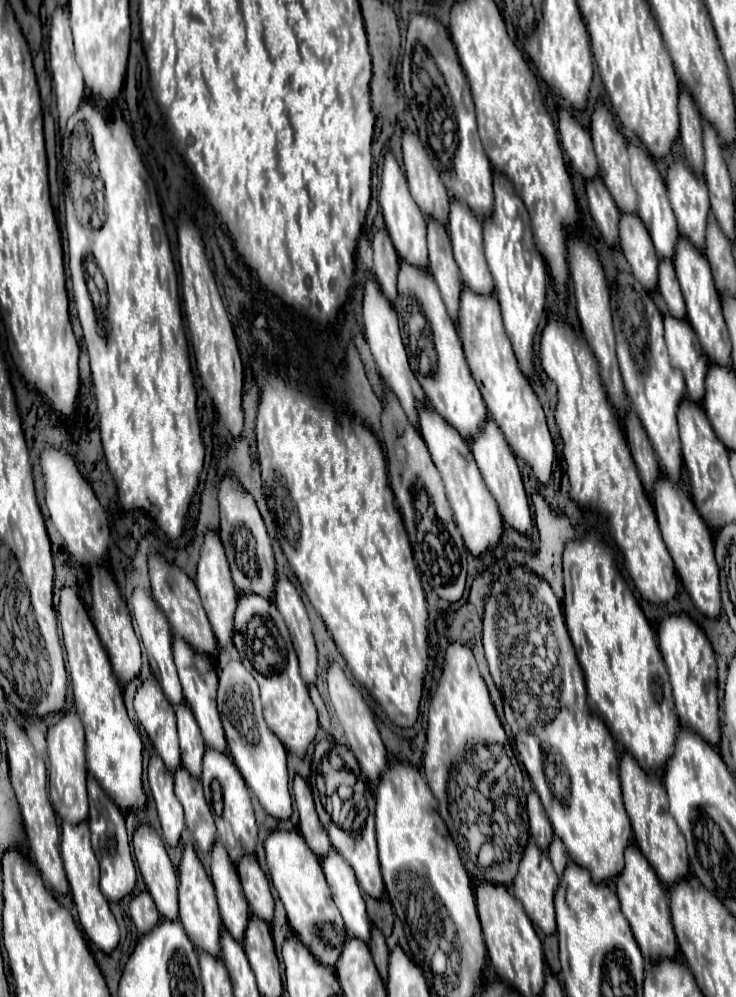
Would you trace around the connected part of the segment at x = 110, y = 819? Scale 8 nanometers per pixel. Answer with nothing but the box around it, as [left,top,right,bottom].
[88,775,136,901]

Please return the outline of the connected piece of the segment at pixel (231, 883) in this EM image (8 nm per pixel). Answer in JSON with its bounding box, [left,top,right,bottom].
[212,843,250,943]

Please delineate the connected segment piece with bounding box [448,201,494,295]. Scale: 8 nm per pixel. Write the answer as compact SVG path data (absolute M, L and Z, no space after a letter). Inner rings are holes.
M452 201L448 235L452 241L452 251L460 269L462 283L474 293L490 295L494 291L494 281L484 261L482 221L478 217L472 217L472 213L464 209L464 205L456 205L456 201Z

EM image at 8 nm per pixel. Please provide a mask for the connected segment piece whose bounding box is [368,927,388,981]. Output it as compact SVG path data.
M372 927L372 939L370 939L368 947L370 947L370 953L374 957L374 963L378 967L380 977L386 981L386 977L388 977L388 947L384 943L382 933L376 927Z

